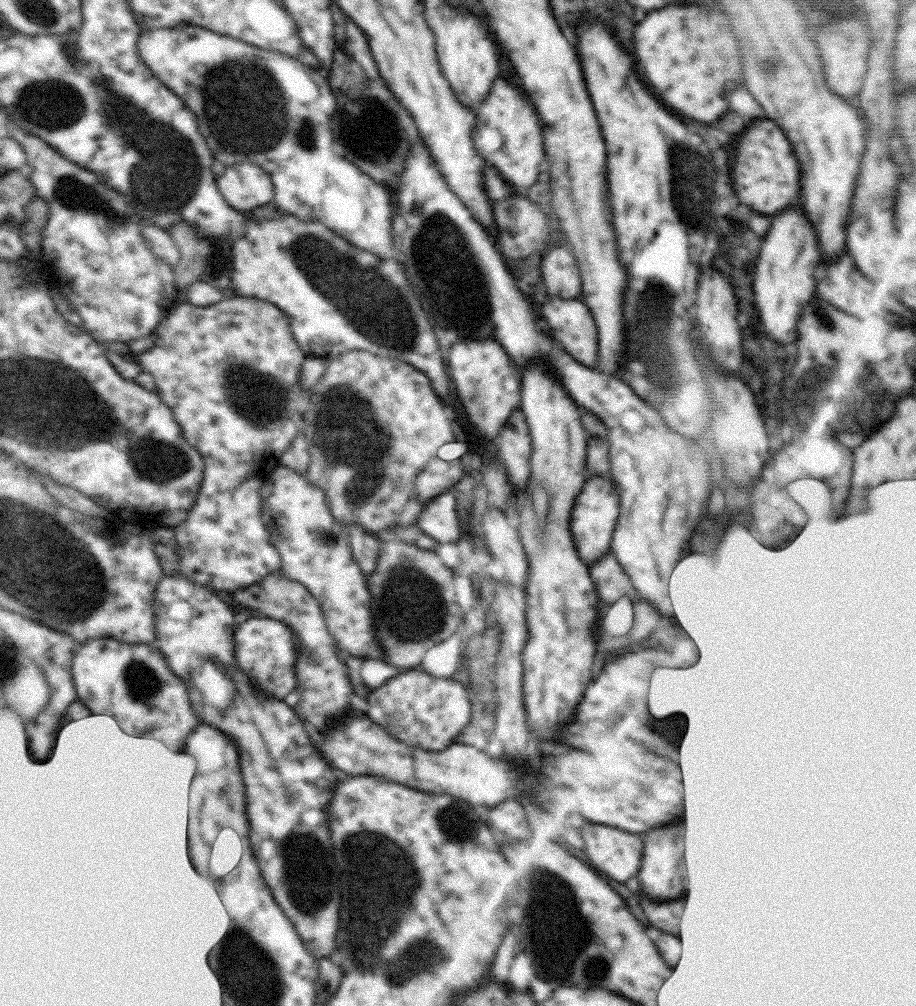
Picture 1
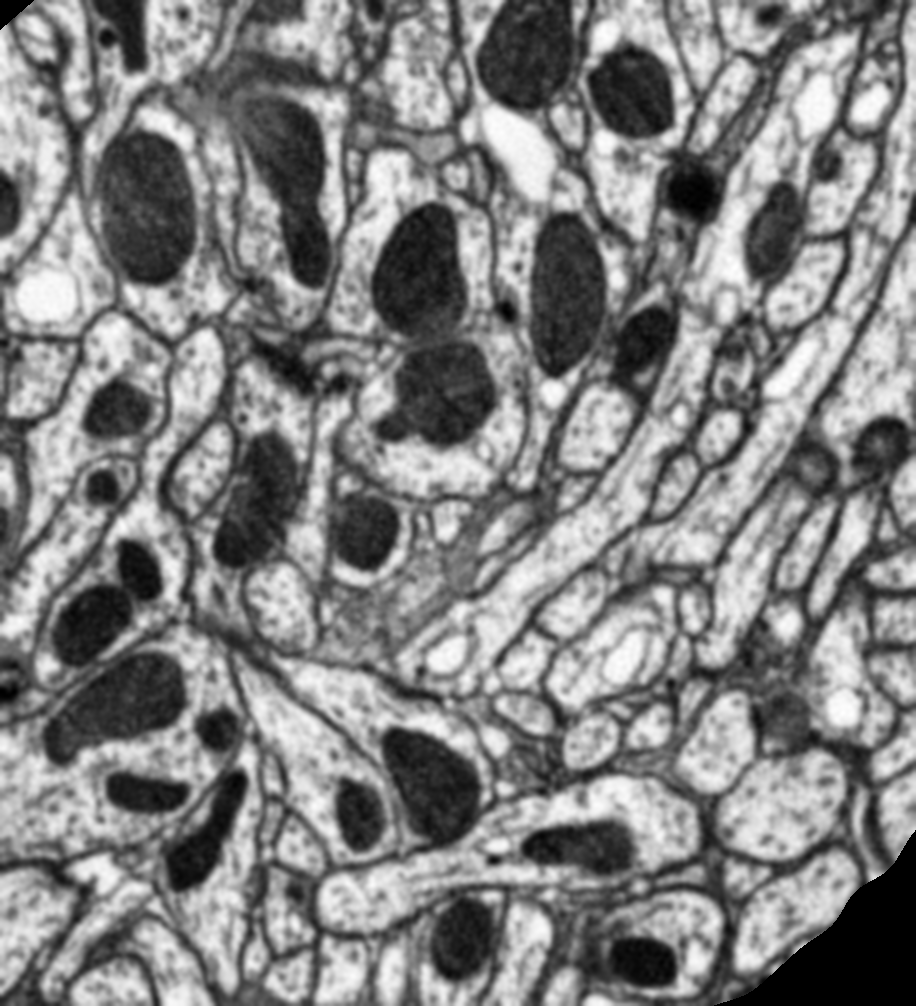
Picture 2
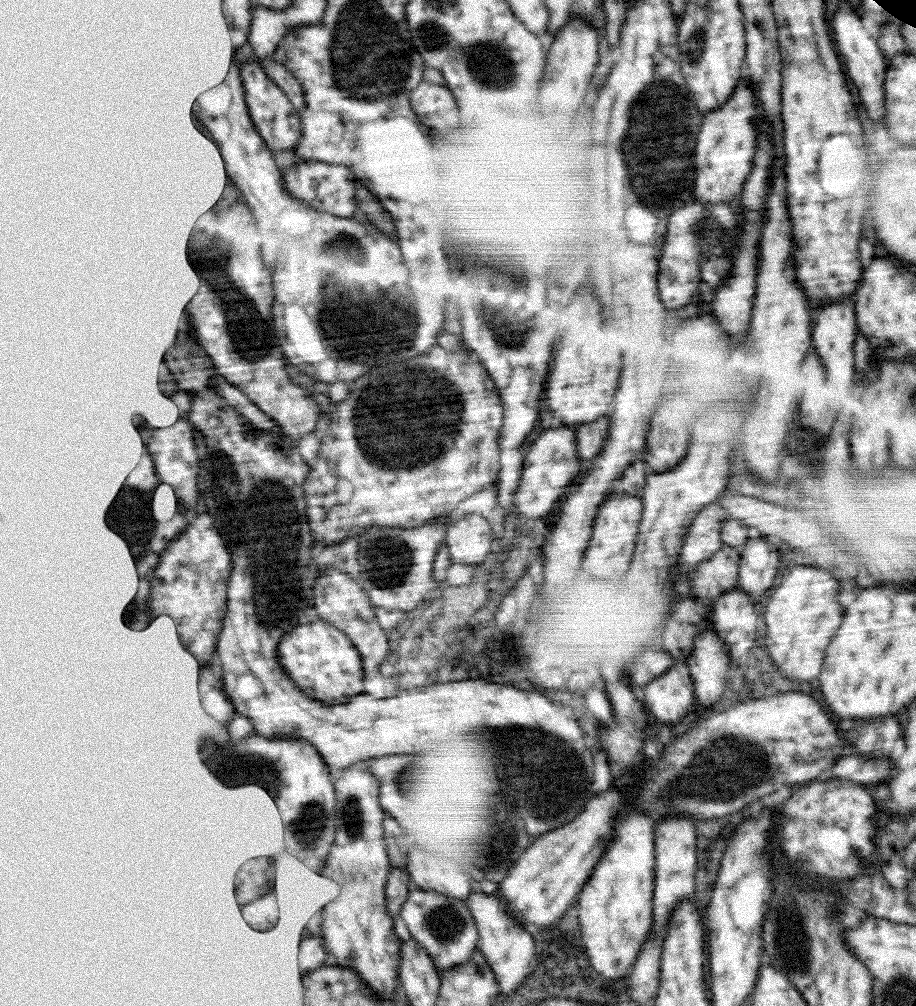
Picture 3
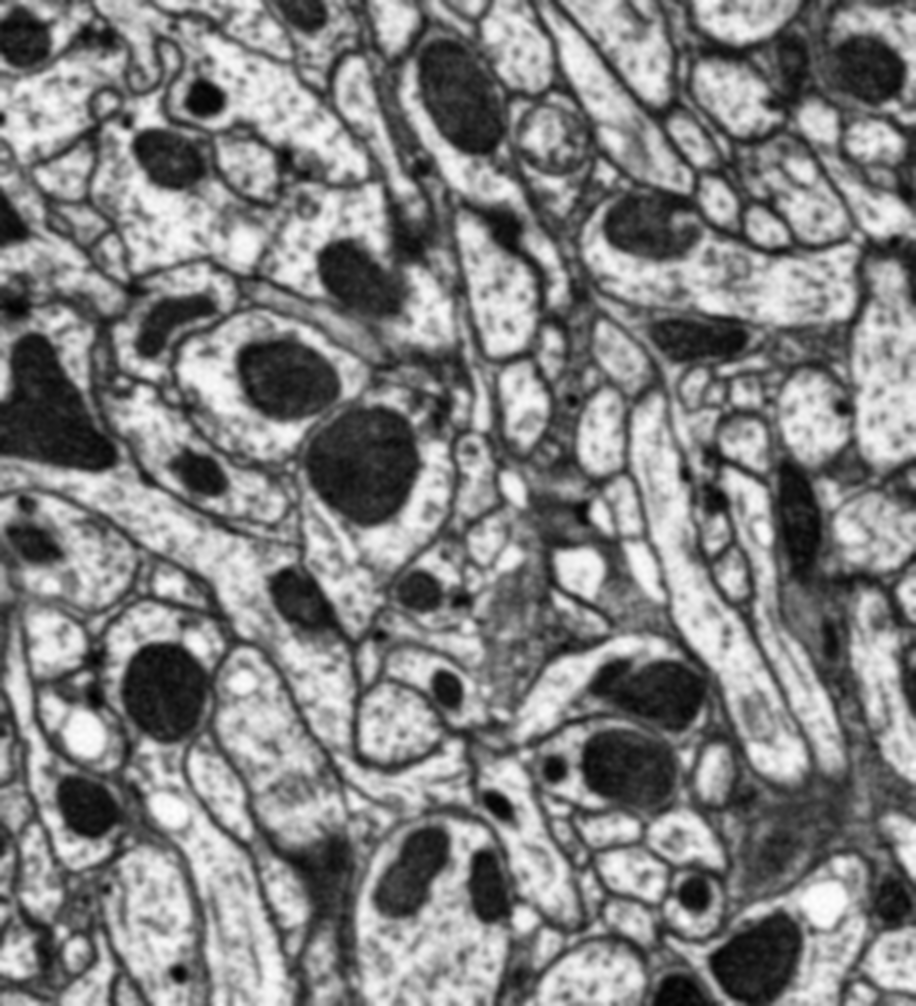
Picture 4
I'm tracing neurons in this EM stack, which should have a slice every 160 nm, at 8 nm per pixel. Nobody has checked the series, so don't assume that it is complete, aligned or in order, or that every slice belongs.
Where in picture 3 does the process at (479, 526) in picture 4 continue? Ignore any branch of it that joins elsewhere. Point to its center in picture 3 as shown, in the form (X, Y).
(469, 537)

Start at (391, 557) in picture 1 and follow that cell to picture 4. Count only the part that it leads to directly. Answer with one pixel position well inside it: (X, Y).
(431, 590)

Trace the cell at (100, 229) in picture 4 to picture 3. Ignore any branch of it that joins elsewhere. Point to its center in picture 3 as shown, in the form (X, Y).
(286, 82)

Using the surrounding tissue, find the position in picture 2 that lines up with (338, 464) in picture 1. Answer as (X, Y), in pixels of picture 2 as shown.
(419, 385)

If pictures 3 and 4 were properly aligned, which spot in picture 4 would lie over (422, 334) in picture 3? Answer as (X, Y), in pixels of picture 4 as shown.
(337, 375)

